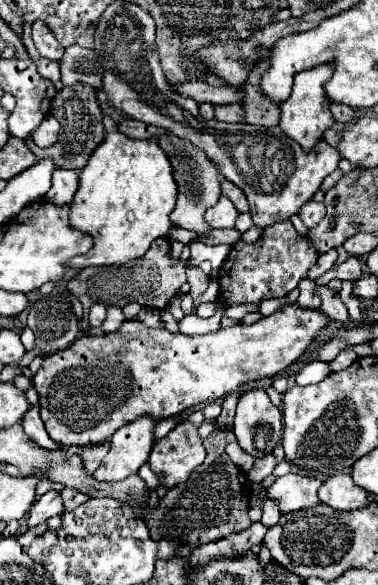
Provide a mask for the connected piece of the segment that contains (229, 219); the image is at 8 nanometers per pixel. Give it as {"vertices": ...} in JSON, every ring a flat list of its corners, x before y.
{"vertices":[[221,196,215,206,205,212,205,222,211,228,233,228,239,212,227,196]]}

